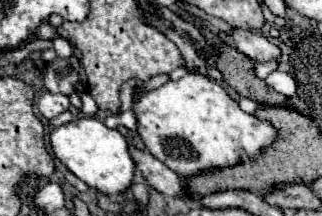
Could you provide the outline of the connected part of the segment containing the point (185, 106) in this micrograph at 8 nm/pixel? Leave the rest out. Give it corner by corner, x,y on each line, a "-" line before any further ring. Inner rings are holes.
188,73
182,79
168,81
158,89
150,89
150,91
134,89
132,95
134,95
132,111
138,121
138,135
146,143
146,149
158,161
162,161
166,167
170,167
174,173
182,177
190,177
206,169
226,167
226,165
236,165
238,161
246,161
248,157
260,153
276,139
276,129
268,121
258,121
254,115
244,113
238,107
238,103
216,81
210,81
204,75

